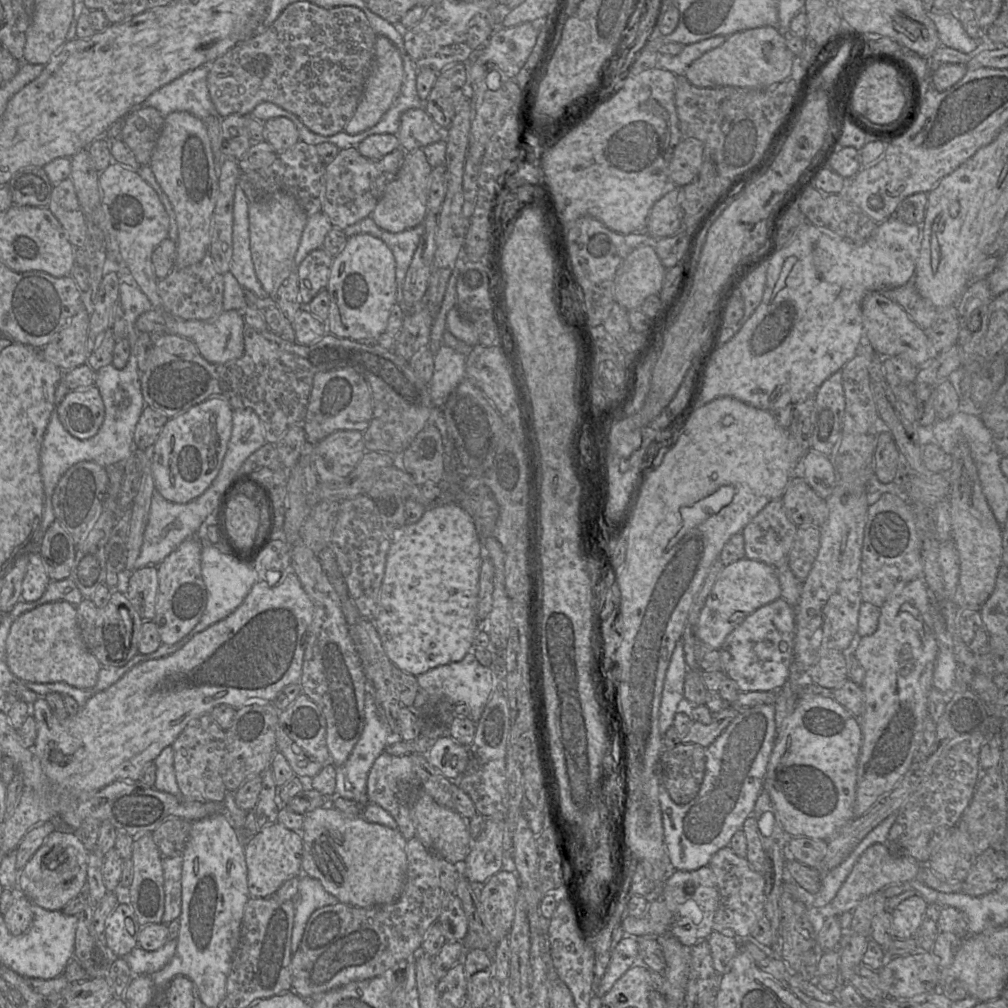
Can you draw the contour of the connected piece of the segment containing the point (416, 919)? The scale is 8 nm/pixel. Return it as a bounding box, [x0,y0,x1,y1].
[291,837,442,1000]

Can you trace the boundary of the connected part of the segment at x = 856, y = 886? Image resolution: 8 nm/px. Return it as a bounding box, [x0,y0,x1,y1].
[820,844,921,916]

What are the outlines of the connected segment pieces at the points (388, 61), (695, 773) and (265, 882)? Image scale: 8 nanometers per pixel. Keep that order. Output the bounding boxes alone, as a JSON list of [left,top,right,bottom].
[[344,34,403,135],[657,744,705,805],[244,822,303,898]]

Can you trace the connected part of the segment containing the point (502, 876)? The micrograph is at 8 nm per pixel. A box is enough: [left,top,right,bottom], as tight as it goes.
[462,871,520,950]

